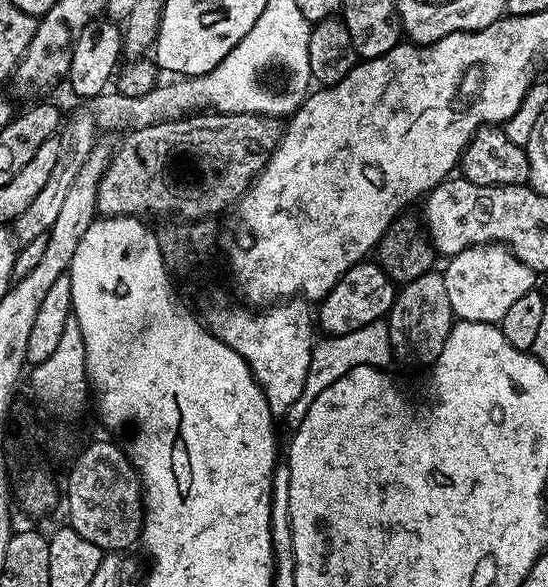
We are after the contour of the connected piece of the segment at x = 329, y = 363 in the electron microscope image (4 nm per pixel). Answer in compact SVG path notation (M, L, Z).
M375 320L368 326L364 326L361 330L351 331L350 334L323 337L313 345L311 370L307 374L306 386L303 387L302 394L287 411L284 422L289 425L289 429L295 430L302 424L310 407L314 406L315 399L323 390L333 385L338 378L342 378L343 374L349 372L350 369L357 368L362 365L370 365L372 367L384 368L389 361L393 361L392 343L390 342L389 328L387 321Z

